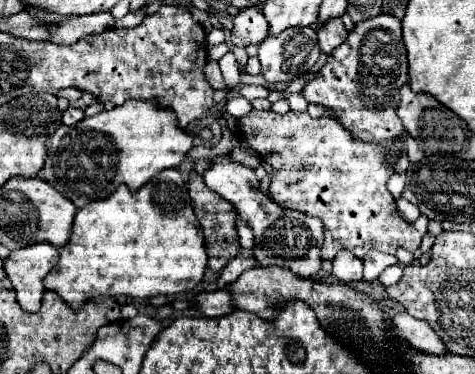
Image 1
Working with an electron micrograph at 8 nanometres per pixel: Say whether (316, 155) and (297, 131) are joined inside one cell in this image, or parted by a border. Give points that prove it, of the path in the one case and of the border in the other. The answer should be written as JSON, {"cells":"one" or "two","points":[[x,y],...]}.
{"cells":"one","points":[[309,160]]}

